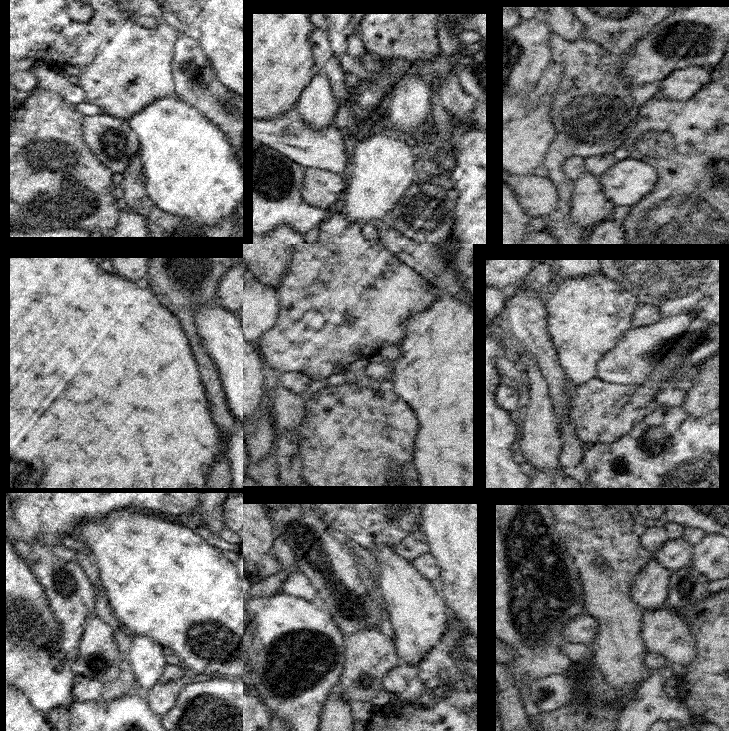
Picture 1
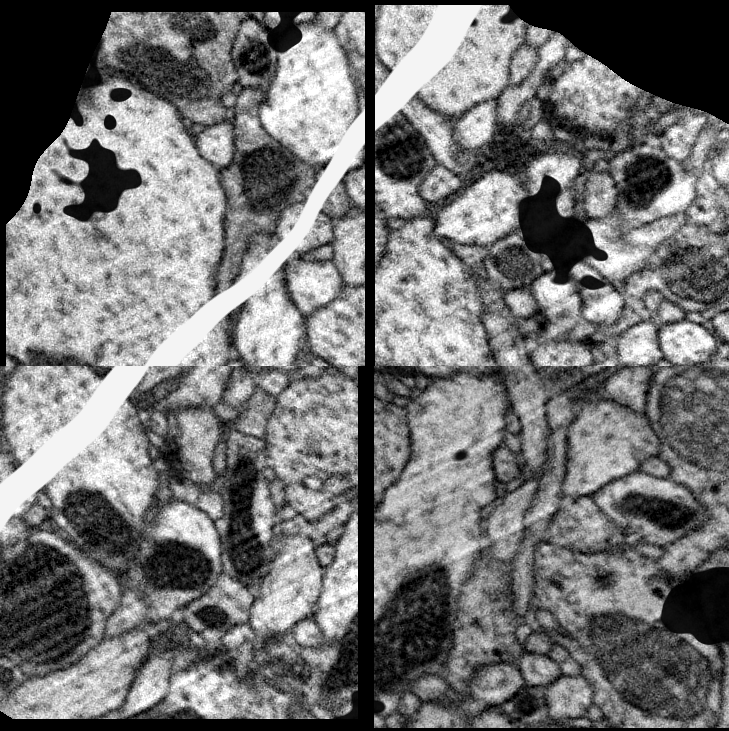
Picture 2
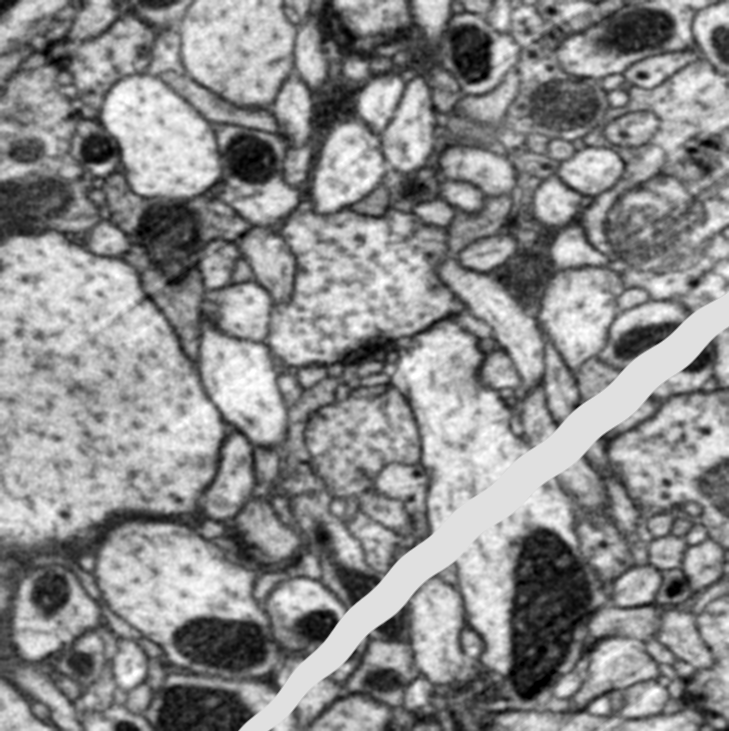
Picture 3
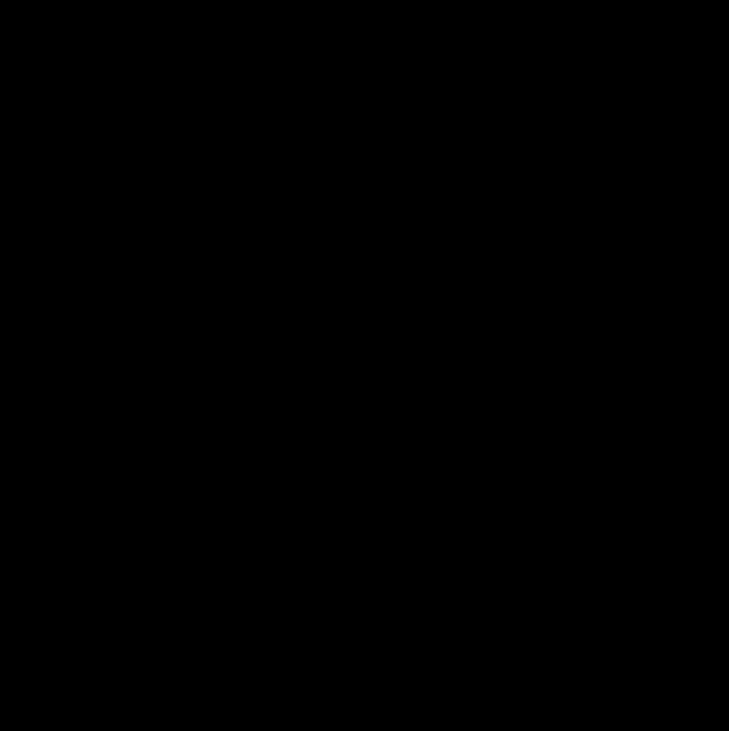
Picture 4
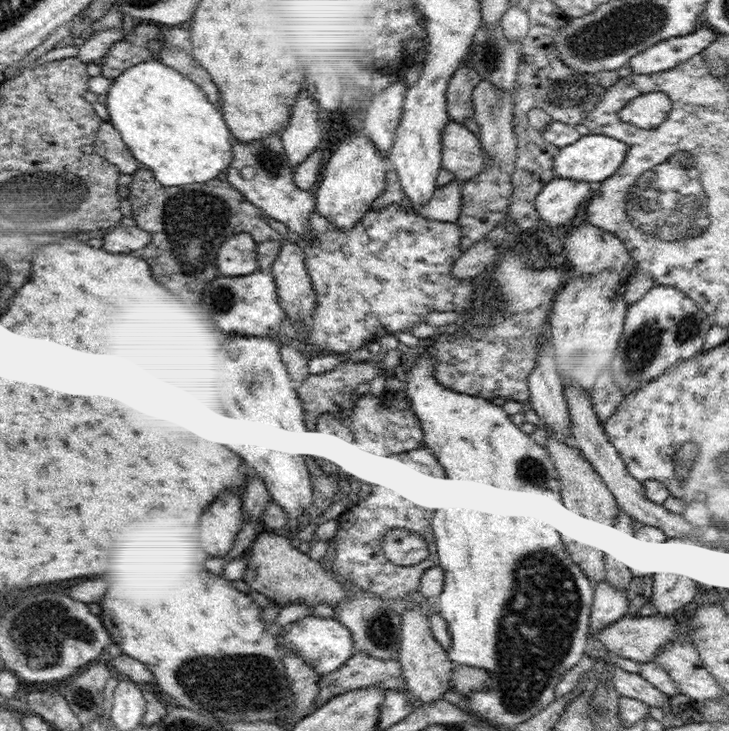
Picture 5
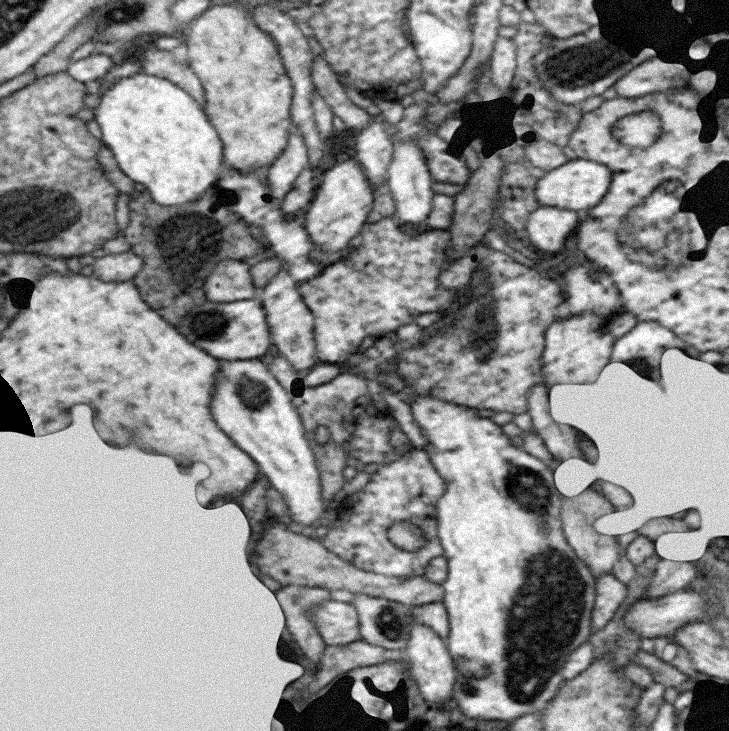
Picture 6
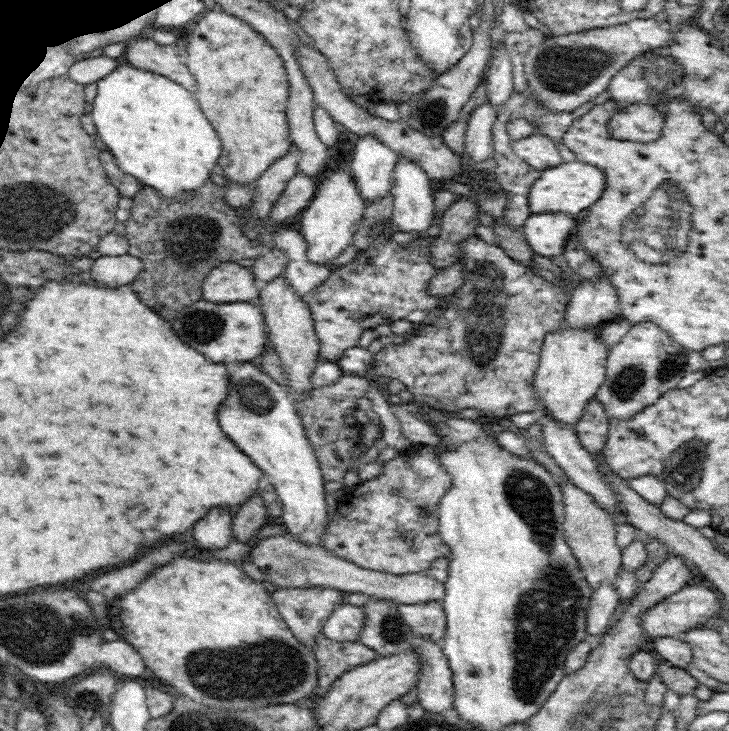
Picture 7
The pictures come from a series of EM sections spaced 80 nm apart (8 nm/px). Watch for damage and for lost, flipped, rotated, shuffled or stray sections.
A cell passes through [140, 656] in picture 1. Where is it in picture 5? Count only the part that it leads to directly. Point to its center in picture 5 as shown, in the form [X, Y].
[128, 708]

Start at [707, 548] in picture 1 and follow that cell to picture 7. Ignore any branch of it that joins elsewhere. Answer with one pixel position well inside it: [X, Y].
[596, 729]

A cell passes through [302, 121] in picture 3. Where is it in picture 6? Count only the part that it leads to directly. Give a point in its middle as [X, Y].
[283, 172]

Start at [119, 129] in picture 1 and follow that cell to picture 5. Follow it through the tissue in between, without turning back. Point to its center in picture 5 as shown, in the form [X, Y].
[110, 144]

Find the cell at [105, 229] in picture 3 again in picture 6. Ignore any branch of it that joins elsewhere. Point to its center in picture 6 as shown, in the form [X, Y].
[111, 268]

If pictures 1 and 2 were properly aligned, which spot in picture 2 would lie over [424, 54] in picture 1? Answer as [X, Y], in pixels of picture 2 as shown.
[602, 131]

